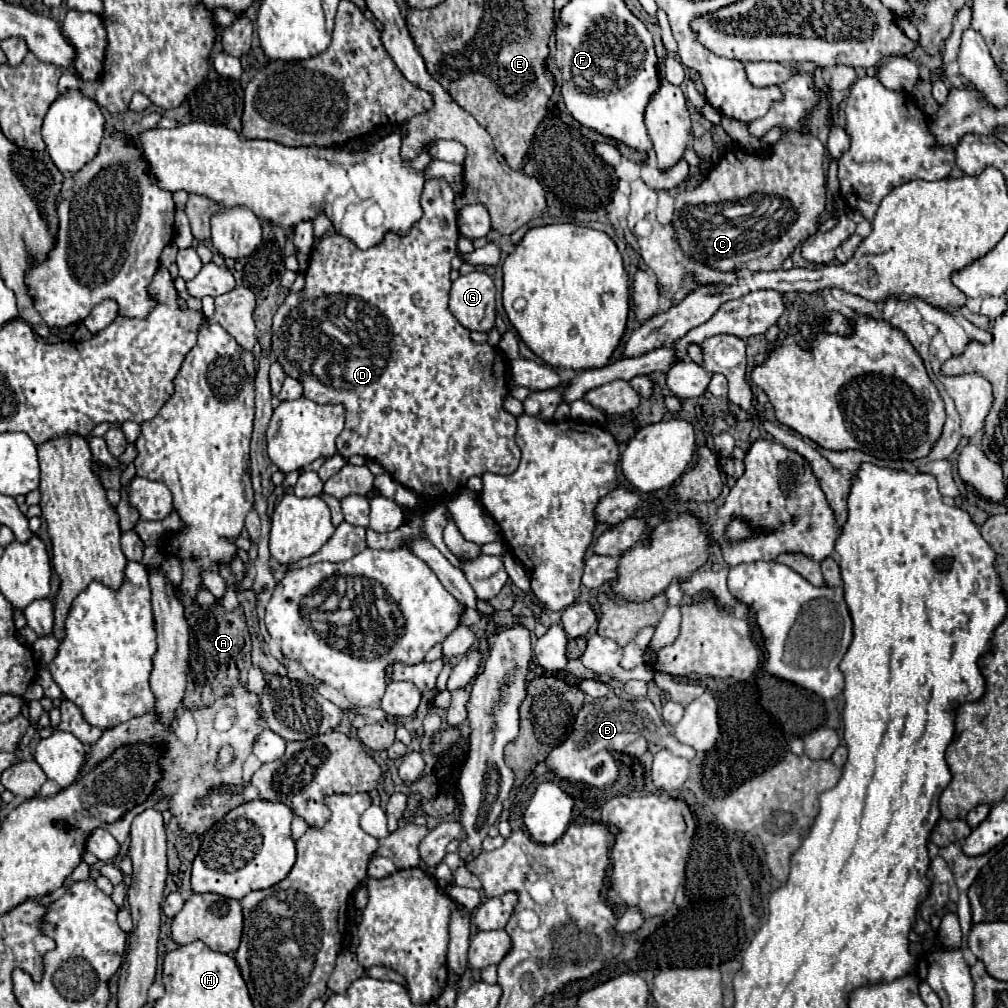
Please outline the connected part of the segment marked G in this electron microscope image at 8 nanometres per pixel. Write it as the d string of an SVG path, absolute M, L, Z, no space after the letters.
M478 271L458 277L450 291L450 311L466 329L488 333L496 319L492 279Z

